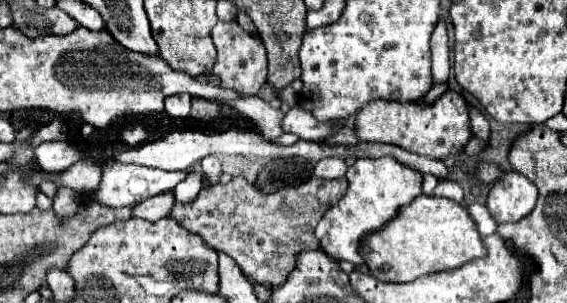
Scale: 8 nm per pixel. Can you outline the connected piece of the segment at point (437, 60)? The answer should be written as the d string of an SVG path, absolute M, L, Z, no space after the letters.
M445 21L437 23L431 37L431 75L433 83L447 83L449 77L449 47Z

